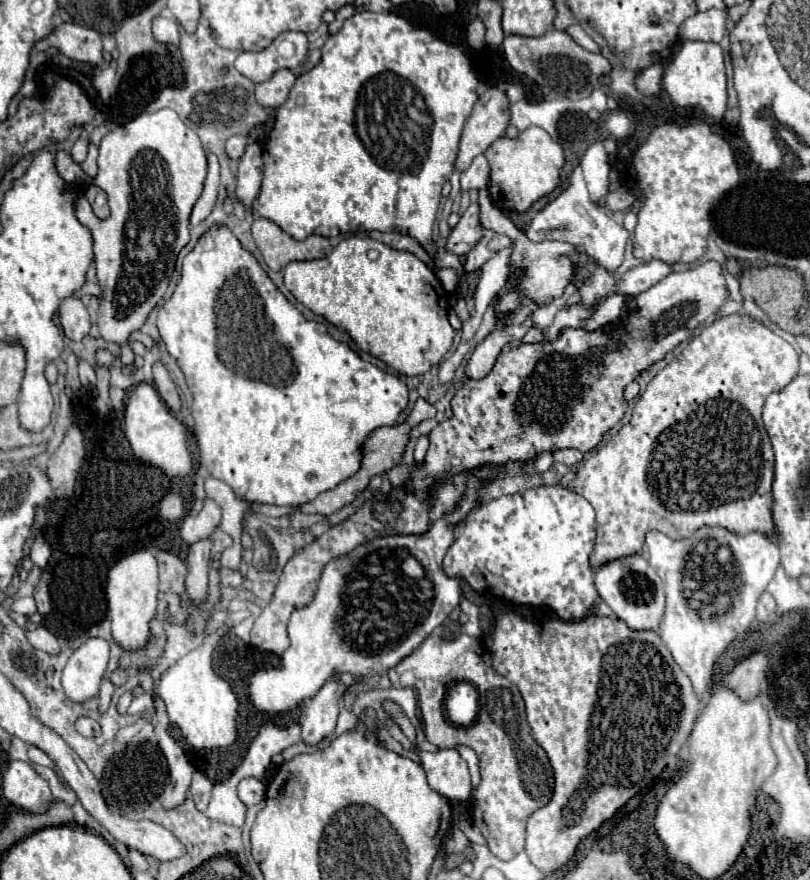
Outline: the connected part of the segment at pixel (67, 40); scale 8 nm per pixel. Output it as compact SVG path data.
M60 23L48 37L36 41L34 47L40 51L56 47L74 61L84 61L90 65L102 63L100 33L94 29L86 29L84 25L78 23Z

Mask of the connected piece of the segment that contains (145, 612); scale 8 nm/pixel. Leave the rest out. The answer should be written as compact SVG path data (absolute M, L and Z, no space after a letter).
M142 547L118 559L108 571L106 595L108 595L107 615L111 619L112 637L124 649L142 647L150 637L150 621L156 613L156 599L158 599L158 563L154 553L148 547Z

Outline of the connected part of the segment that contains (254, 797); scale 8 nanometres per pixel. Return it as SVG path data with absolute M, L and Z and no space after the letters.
M248 777L248 779L242 779L238 783L238 797L244 805L256 805L262 801L264 797L264 791L266 791L266 785L260 781L260 779L254 779L254 777Z

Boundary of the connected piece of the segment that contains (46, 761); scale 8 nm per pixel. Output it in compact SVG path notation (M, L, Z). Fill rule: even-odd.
M30 747L30 749L28 749L28 757L30 757L30 761L36 763L36 765L46 765L46 767L52 767L52 765L54 765L52 759L50 759L44 751L40 751L38 747Z

